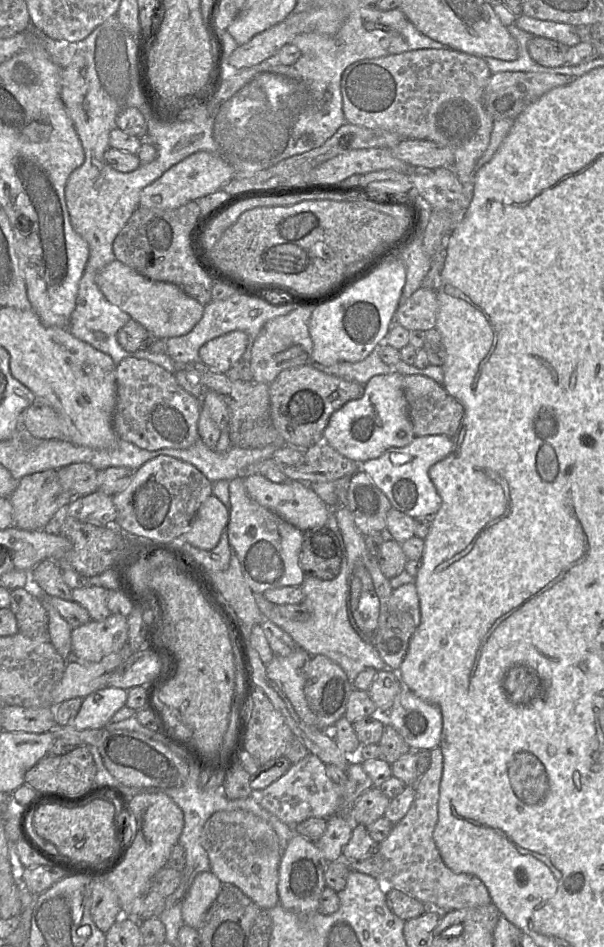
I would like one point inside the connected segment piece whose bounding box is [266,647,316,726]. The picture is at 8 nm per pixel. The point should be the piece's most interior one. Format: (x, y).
(289, 672)

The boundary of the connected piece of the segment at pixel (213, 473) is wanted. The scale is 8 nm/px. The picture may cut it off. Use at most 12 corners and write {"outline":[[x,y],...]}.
{"outline":[[199,438],[168,455],[188,462],[209,481],[232,480],[247,466],[272,458],[280,447],[231,446],[218,451]]}

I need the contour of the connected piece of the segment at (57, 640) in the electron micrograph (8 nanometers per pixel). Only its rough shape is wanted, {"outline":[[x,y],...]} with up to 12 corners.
{"outline":[[35,582],[31,592],[48,615],[47,638],[67,661],[72,628]]}

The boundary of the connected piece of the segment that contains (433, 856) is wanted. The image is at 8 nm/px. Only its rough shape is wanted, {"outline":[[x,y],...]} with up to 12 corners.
{"outline":[[440,746],[407,814],[379,843],[381,880],[441,913],[492,899],[454,873],[433,832]]}

